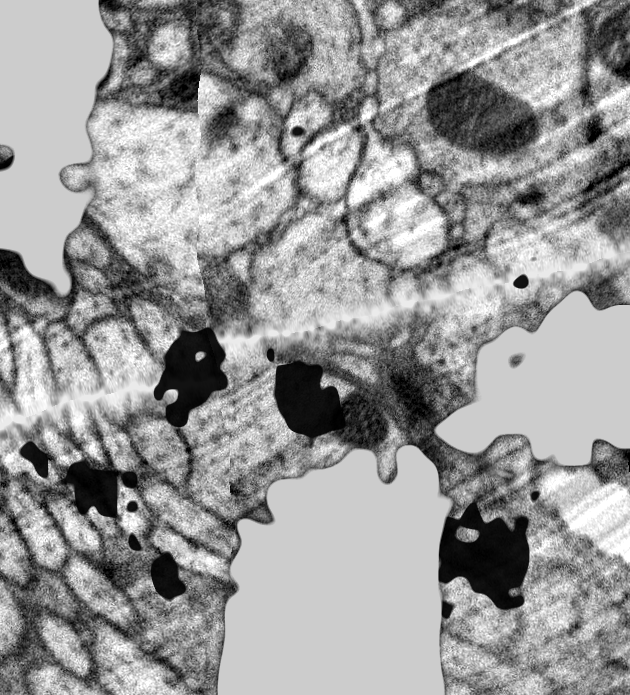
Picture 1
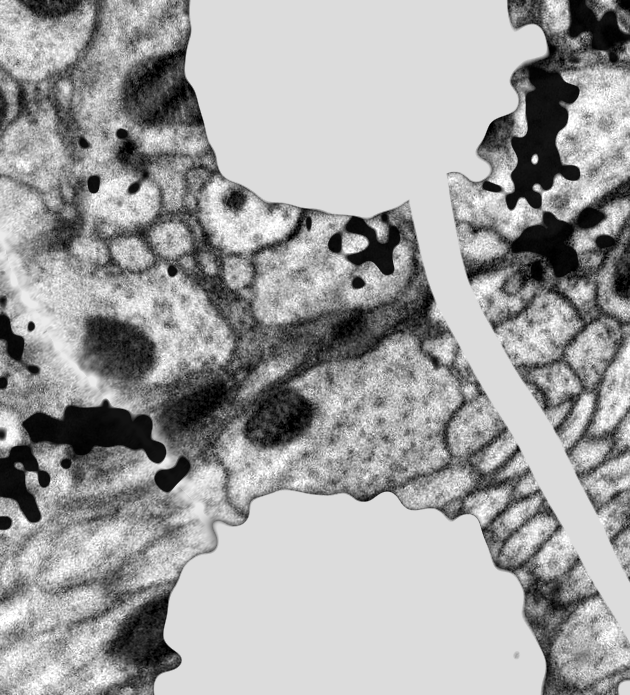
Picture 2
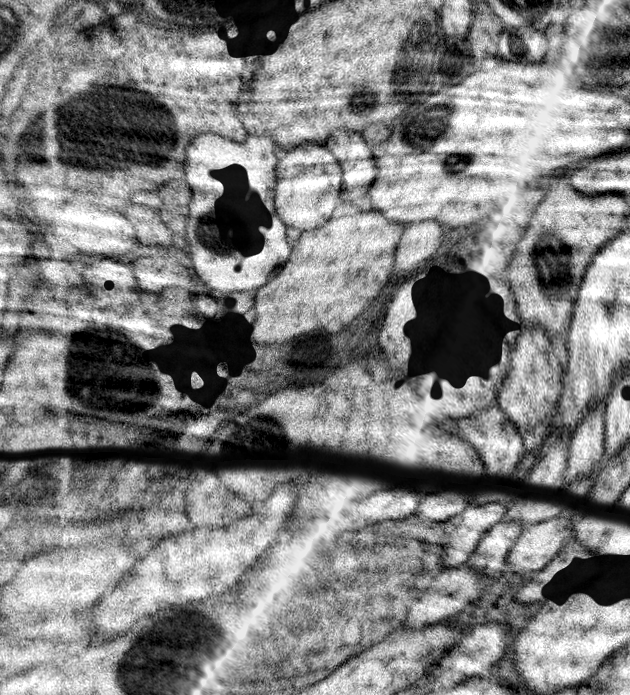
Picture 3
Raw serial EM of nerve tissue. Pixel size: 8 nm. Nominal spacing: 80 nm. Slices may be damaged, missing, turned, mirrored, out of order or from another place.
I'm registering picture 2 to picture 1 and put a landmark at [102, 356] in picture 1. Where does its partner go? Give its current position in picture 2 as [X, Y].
[566, 332]

